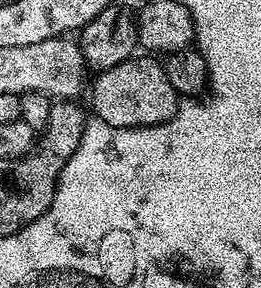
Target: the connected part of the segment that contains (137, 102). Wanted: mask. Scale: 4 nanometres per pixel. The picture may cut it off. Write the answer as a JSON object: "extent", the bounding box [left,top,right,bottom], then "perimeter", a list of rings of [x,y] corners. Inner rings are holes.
{"extent":[91,55,181,129],"perimeter":[[[151,55],[130,57],[125,63],[117,63],[117,67],[109,67],[98,74],[94,80],[95,86],[91,89],[94,116],[113,127],[140,129],[165,123],[181,104],[180,94],[176,93],[173,83],[165,79],[162,64]]]}

